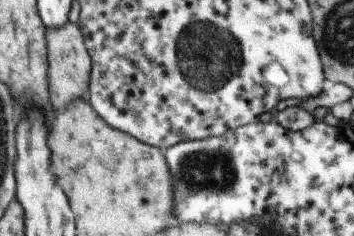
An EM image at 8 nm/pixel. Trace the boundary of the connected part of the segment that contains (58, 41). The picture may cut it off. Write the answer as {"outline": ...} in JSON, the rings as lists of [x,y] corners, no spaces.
{"outline":[[[67,22],[62,28],[47,30],[48,84],[52,84],[52,106],[64,108],[76,103],[88,90],[90,82],[91,58],[85,47],[80,29]]]}

